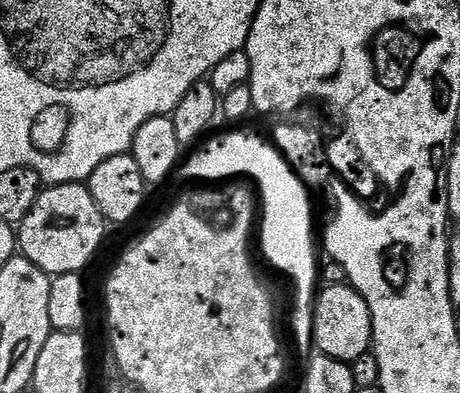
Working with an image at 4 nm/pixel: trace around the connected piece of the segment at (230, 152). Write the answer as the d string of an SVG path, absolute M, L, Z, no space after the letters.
M245 130L214 136L203 145L204 156L193 151L189 160L187 157L179 165L178 172L200 172L200 179L208 176L213 182L232 180L235 176L249 176L256 180L260 196L264 199L264 229L260 232L264 256L278 271L285 272L292 279L292 284L296 287L296 336L306 342L311 341L314 293L317 291L316 284L318 285L316 248L312 245L314 205L304 201L304 192L300 192L300 184L296 184L294 170L284 167L276 153L269 152L259 140L249 139Z

